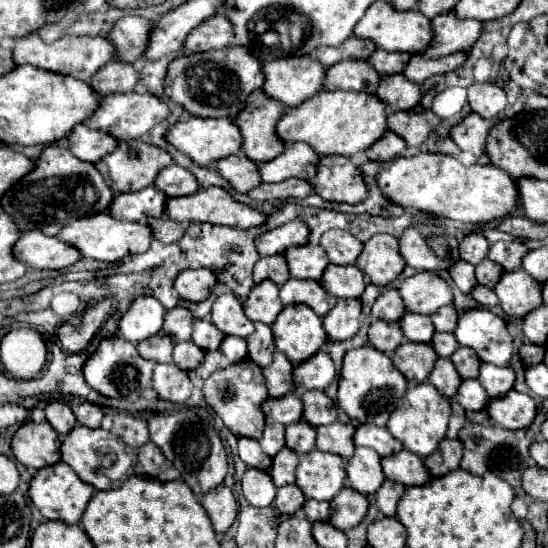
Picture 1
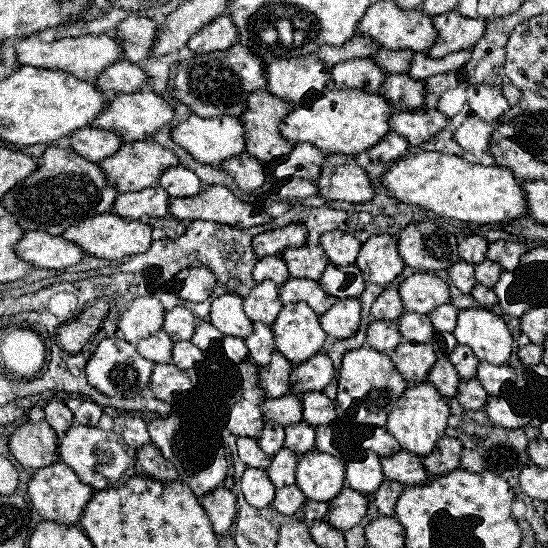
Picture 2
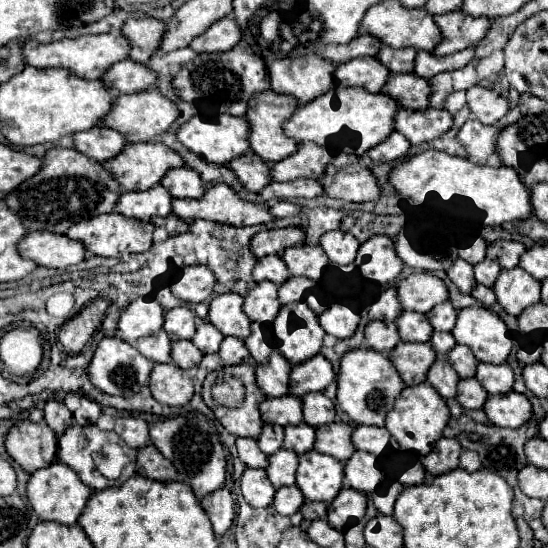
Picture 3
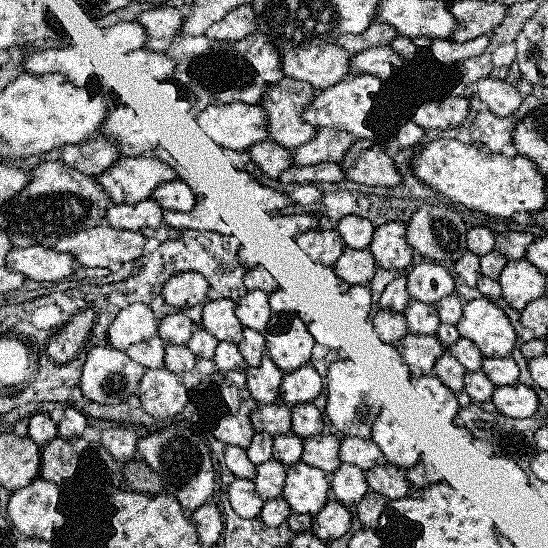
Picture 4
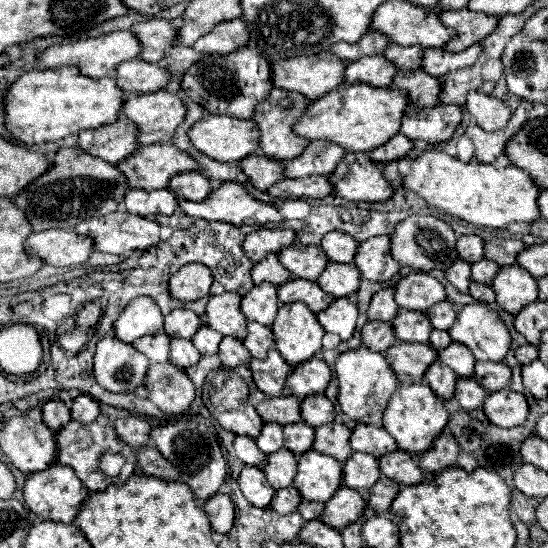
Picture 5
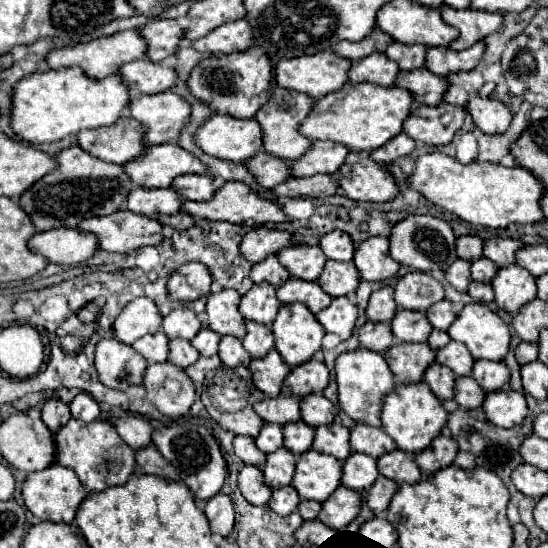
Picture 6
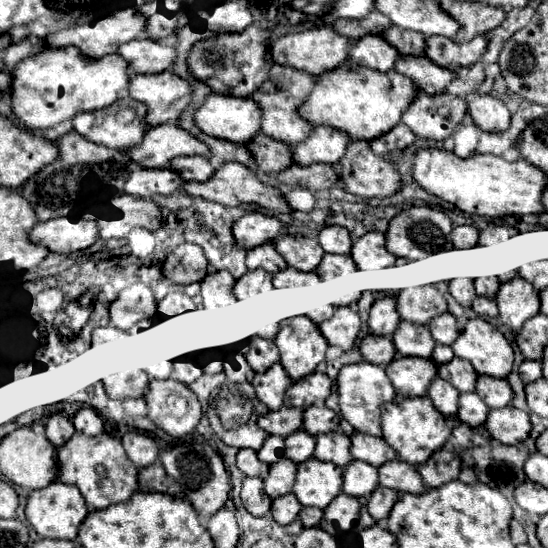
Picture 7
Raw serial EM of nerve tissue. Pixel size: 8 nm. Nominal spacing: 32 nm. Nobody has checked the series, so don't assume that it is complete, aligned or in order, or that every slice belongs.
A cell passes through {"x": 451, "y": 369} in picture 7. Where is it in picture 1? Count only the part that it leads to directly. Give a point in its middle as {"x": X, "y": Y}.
{"x": 468, "y": 365}

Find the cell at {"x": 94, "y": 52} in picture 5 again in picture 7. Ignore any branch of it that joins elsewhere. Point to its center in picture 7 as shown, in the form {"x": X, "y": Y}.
{"x": 103, "y": 35}

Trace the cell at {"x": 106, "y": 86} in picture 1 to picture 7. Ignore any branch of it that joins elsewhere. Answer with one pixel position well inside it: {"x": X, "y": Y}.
{"x": 143, "y": 55}

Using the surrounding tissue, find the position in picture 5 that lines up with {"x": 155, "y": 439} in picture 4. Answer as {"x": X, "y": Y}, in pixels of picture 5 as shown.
{"x": 166, "y": 429}

